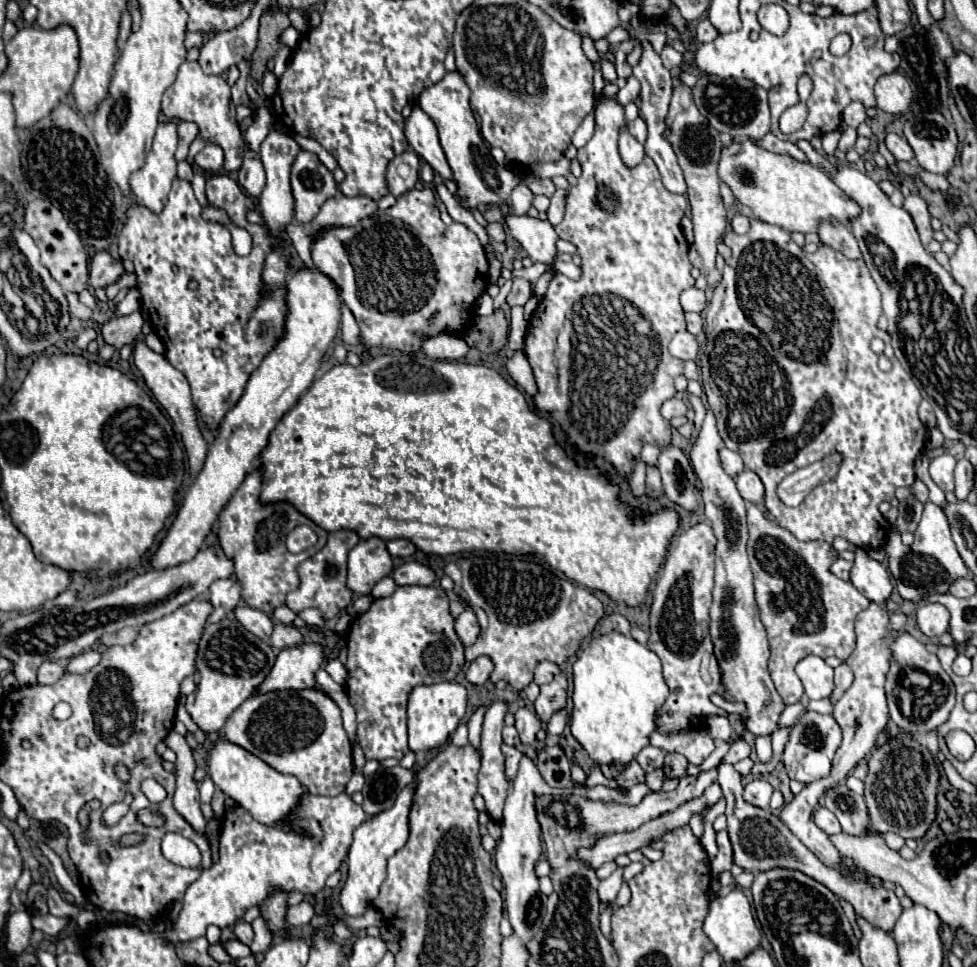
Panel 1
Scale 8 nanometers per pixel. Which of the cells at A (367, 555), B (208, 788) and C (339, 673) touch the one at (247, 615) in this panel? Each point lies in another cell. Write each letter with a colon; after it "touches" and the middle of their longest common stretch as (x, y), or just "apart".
A: apart
B: apart
C: apart

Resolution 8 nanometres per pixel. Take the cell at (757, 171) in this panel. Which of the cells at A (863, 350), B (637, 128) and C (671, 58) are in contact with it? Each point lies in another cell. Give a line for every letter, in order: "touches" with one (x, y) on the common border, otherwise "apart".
A: touches (771, 223)
B: apart
C: apart

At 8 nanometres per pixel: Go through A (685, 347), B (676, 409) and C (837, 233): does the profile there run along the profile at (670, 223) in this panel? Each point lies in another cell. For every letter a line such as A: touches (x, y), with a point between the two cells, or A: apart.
A: touches (669, 350)
B: touches (662, 405)
C: apart

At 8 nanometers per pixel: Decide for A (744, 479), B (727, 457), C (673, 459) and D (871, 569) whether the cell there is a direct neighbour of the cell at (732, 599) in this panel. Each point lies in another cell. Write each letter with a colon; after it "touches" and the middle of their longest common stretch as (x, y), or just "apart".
A: touches (739, 492)
B: touches (721, 464)
C: touches (695, 474)
D: apart

